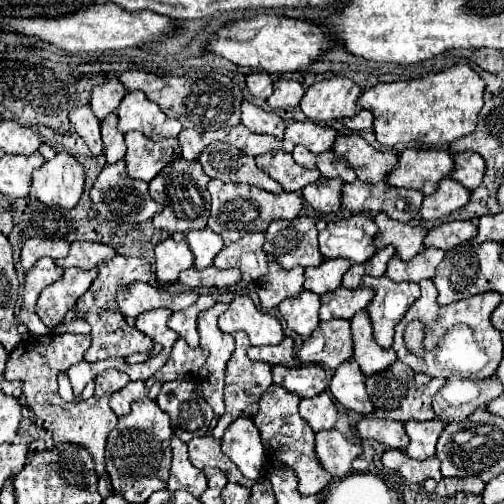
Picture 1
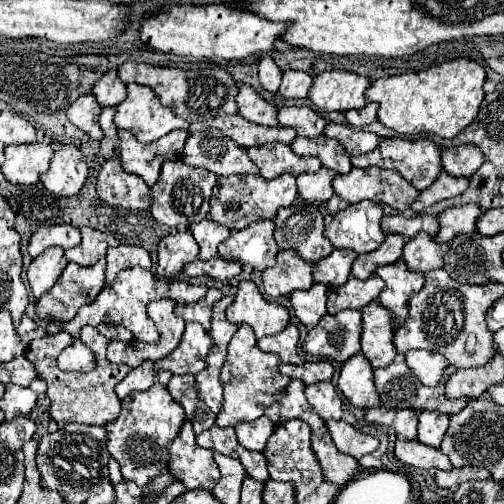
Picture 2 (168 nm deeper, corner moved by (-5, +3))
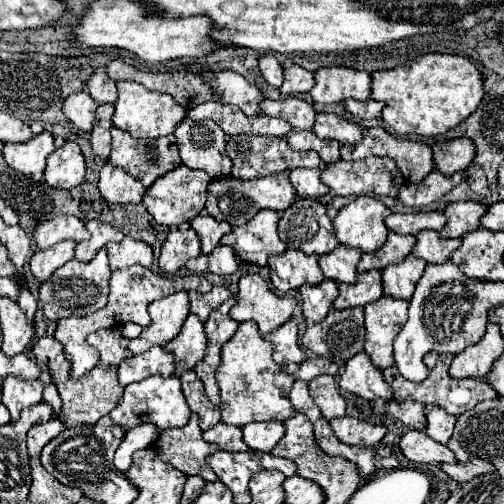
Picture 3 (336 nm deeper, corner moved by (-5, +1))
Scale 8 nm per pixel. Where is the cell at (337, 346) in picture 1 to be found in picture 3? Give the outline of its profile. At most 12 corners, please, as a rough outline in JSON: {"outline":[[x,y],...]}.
{"outline":[[330,310],[302,344],[346,362],[364,348],[364,310]]}

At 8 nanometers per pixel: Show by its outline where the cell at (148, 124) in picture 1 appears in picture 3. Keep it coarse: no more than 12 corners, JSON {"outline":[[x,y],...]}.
{"outline":[[122,80],[112,122],[132,138],[172,134],[186,110]]}

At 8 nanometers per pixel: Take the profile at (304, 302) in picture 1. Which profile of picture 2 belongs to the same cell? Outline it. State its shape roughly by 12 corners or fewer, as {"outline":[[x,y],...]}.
{"outline":[[324,284],[290,294],[296,318],[308,328],[326,314]]}

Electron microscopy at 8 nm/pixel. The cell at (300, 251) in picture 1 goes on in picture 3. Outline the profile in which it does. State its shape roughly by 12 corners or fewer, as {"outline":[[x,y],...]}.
{"outline":[[296,200],[278,222],[278,236],[304,254],[338,246],[326,208]]}

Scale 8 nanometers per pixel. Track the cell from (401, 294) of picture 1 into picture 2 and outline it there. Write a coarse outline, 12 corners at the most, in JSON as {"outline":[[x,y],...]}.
{"outline":[[402,258],[380,266],[386,282],[378,300],[406,320],[408,298],[424,286],[424,274],[408,270]]}

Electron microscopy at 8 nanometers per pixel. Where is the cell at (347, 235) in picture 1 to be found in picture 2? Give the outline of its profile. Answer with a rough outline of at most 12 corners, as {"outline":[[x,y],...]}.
{"outline":[[372,200],[334,214],[334,248],[374,252],[384,242],[382,206]]}

